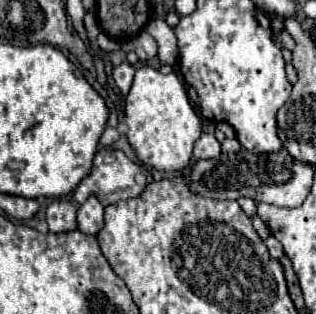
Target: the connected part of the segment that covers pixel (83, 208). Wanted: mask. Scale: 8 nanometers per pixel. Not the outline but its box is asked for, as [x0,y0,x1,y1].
[77,196,103,234]

